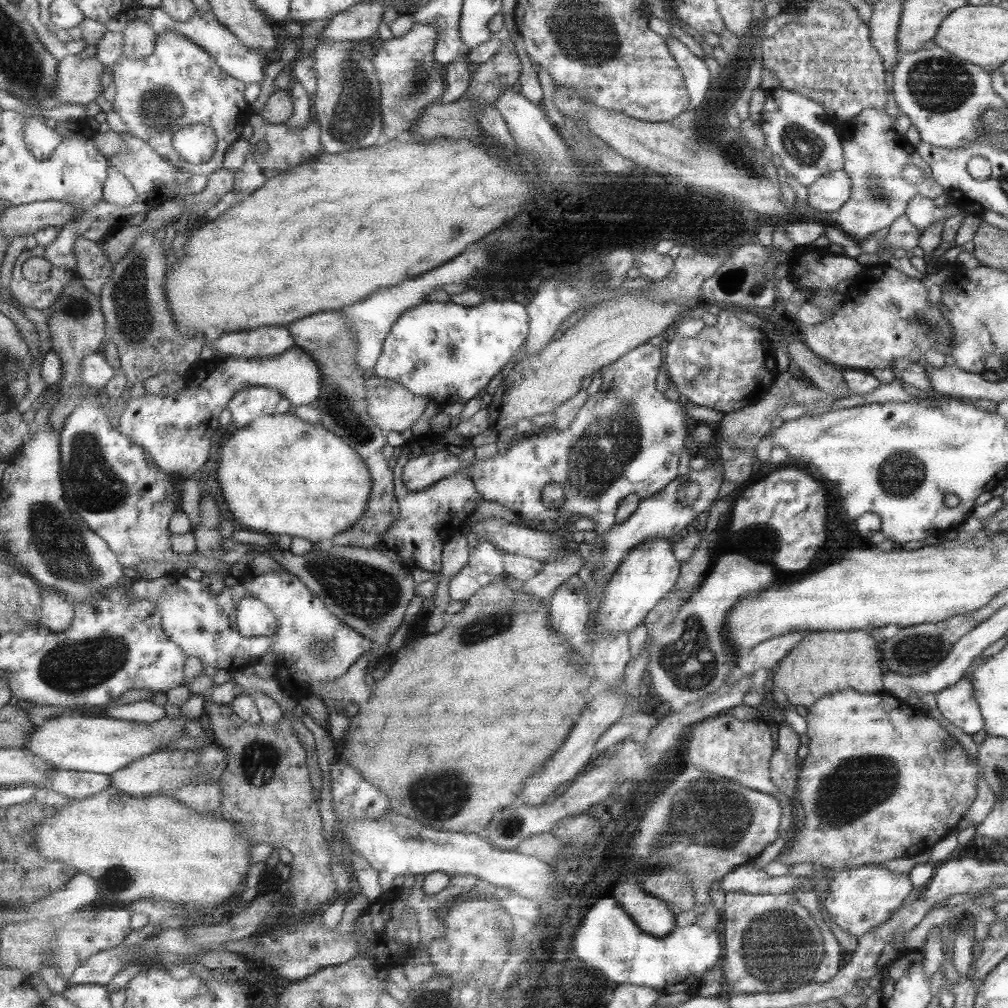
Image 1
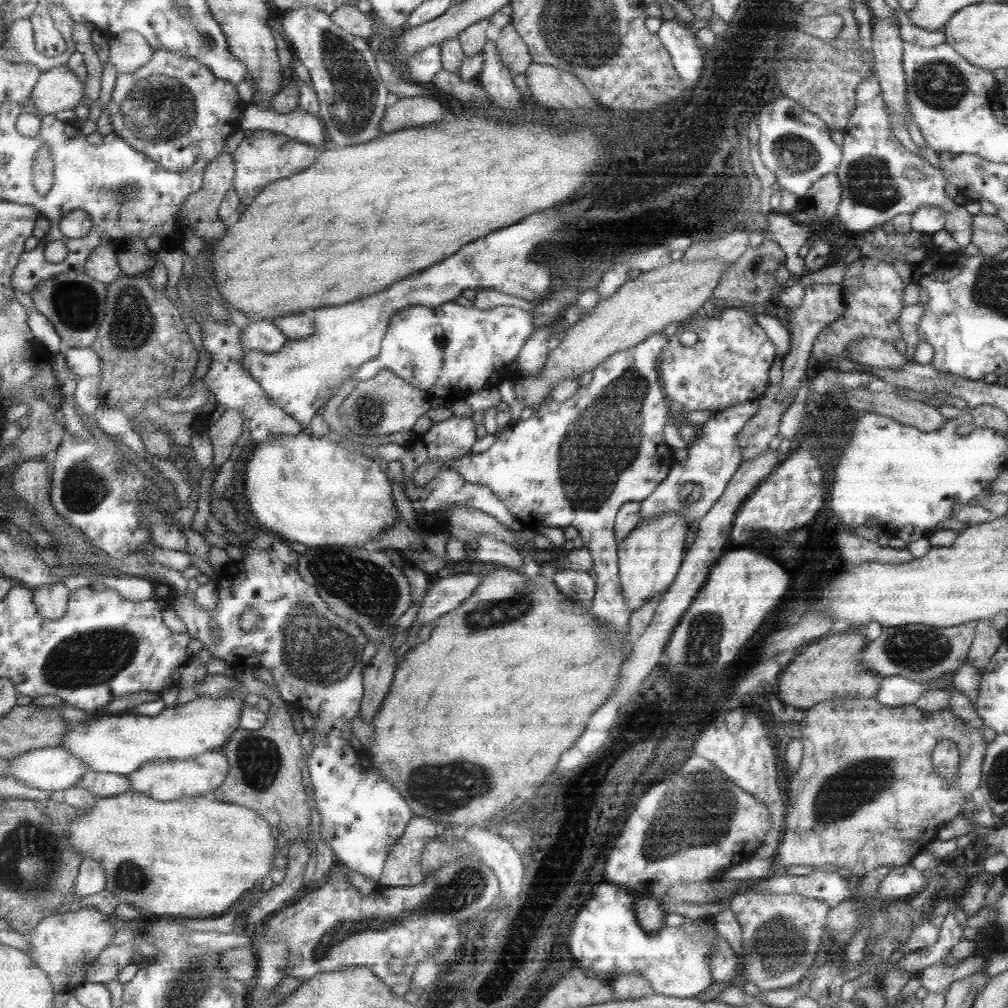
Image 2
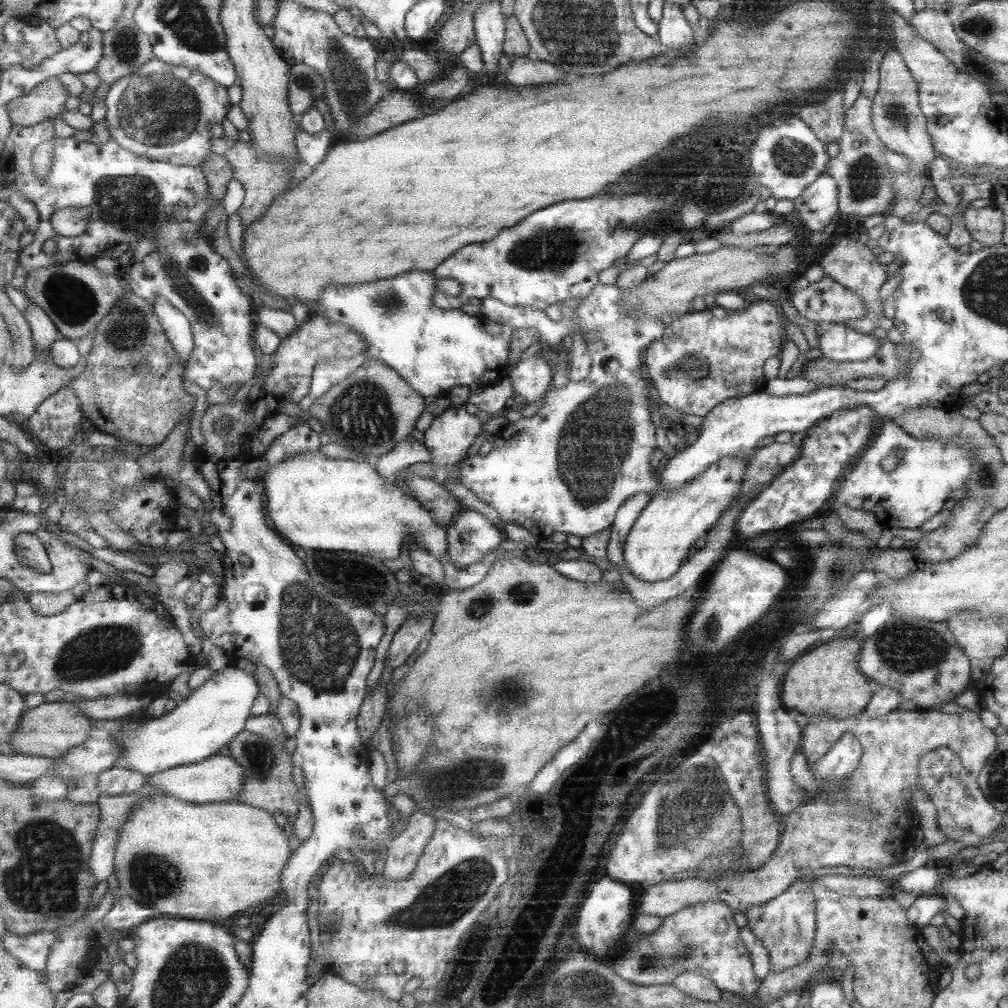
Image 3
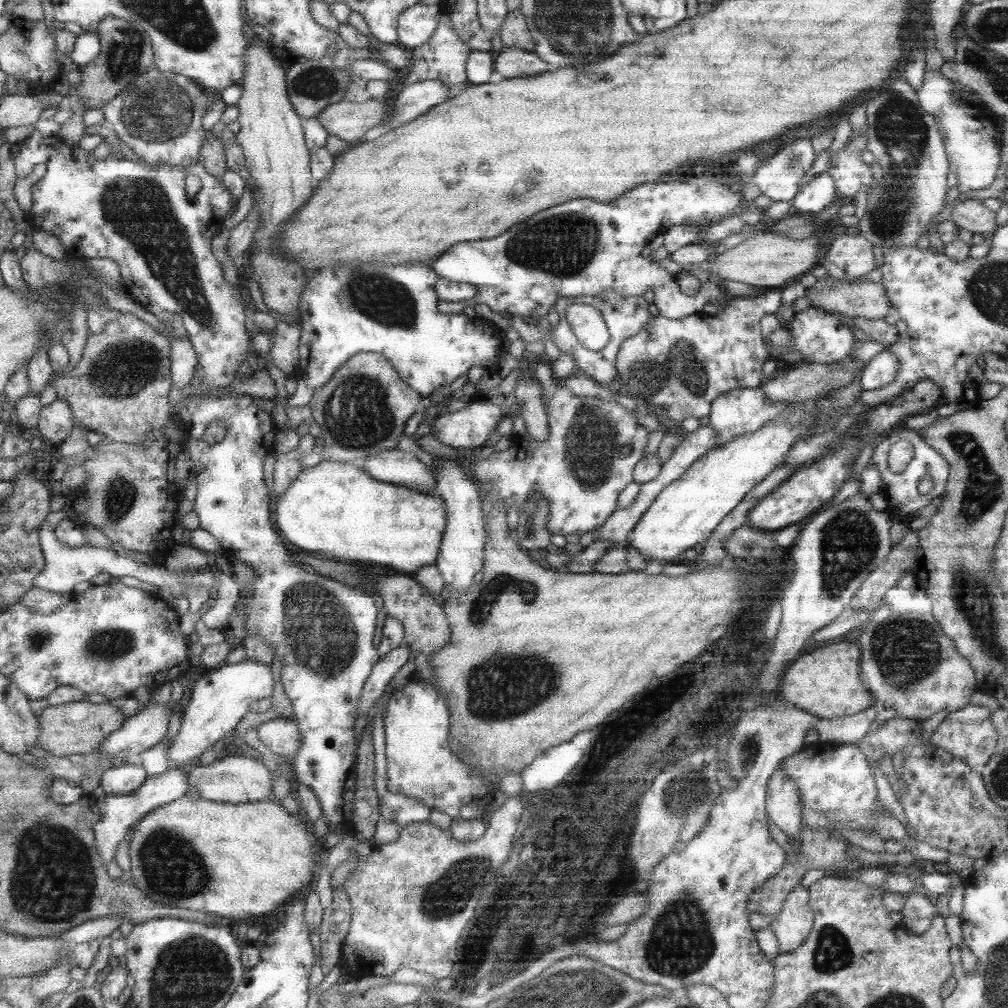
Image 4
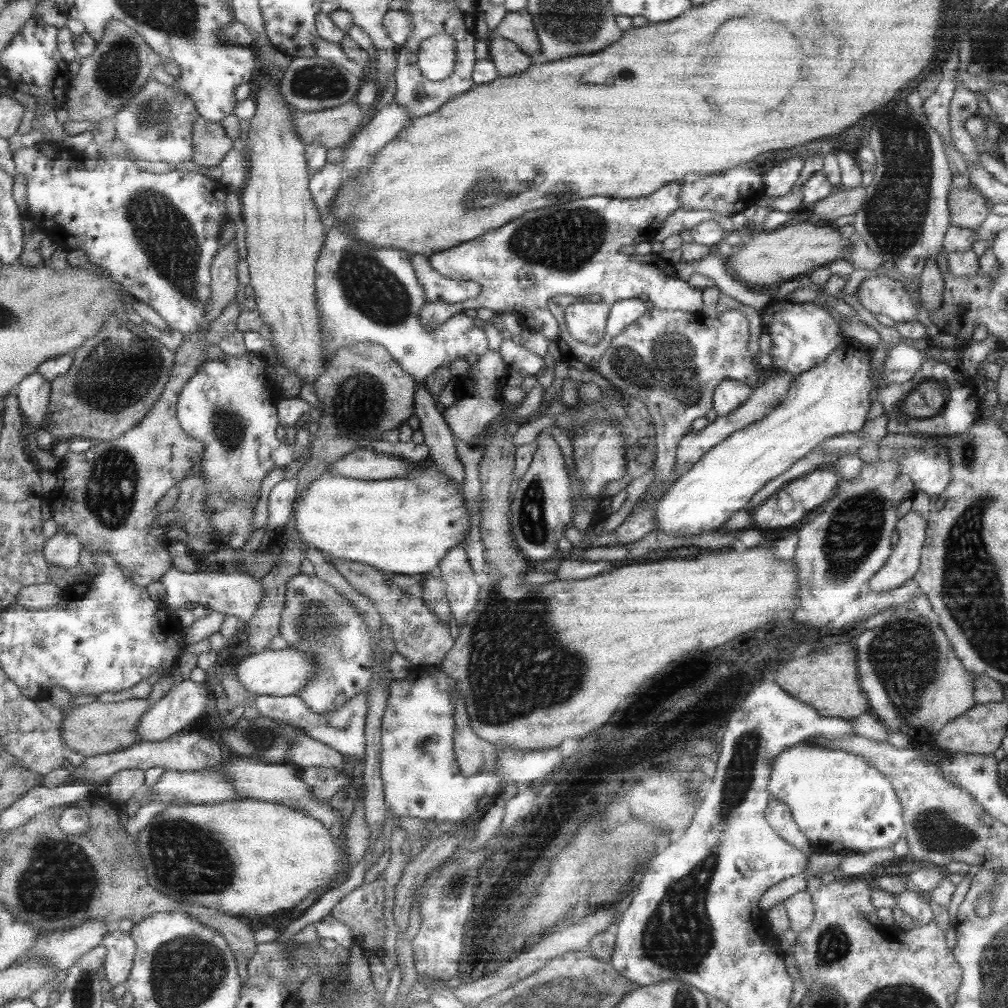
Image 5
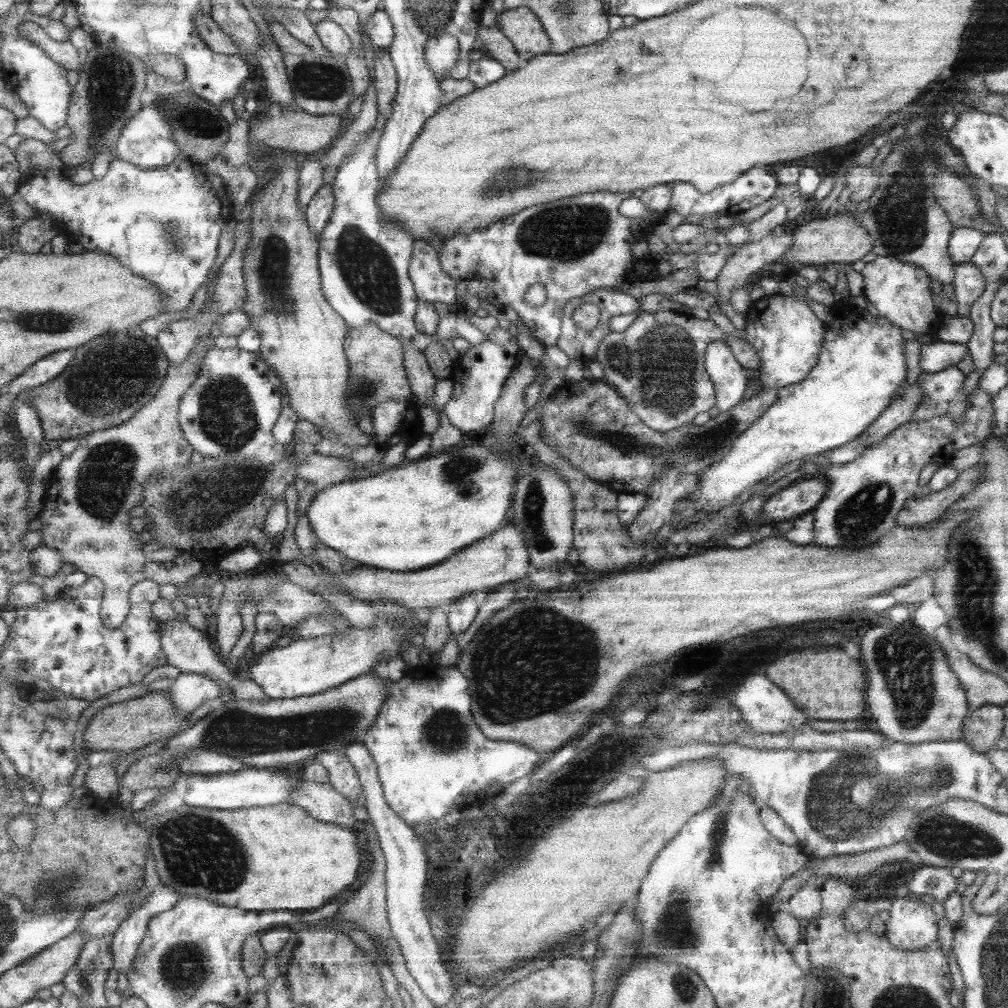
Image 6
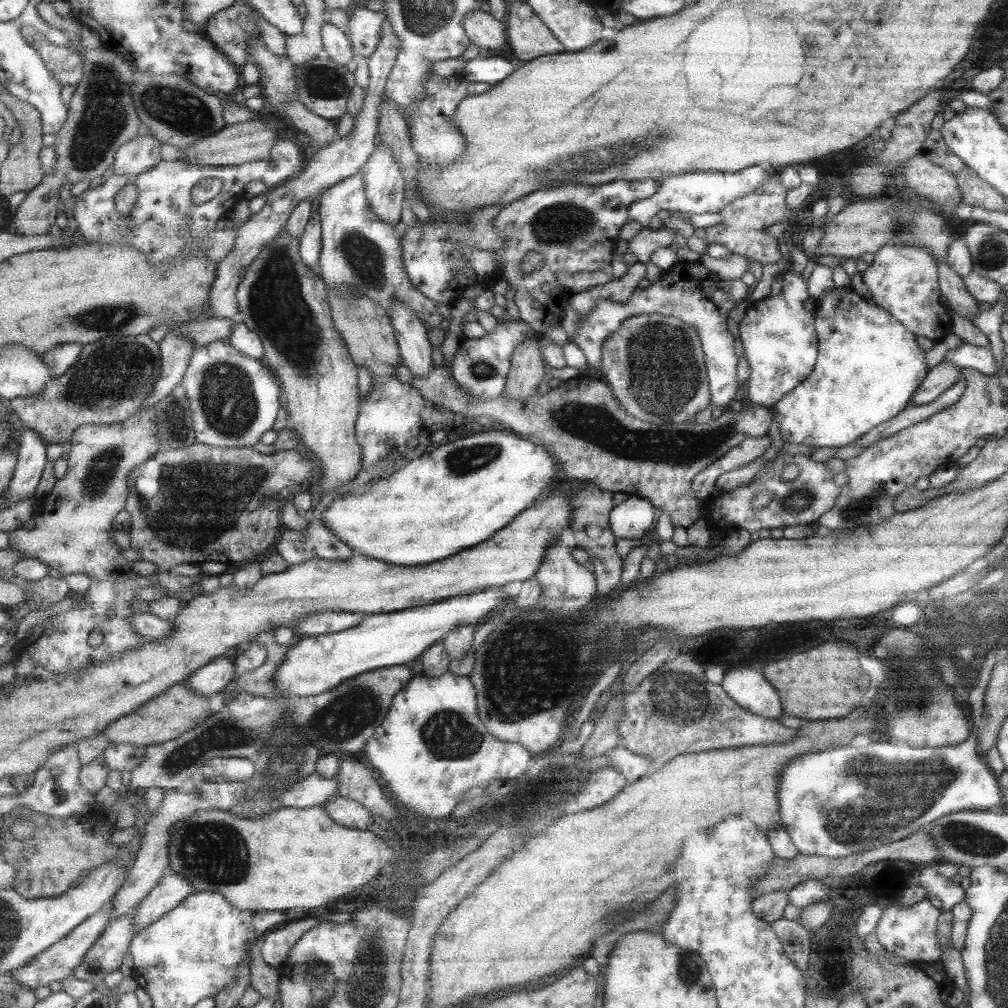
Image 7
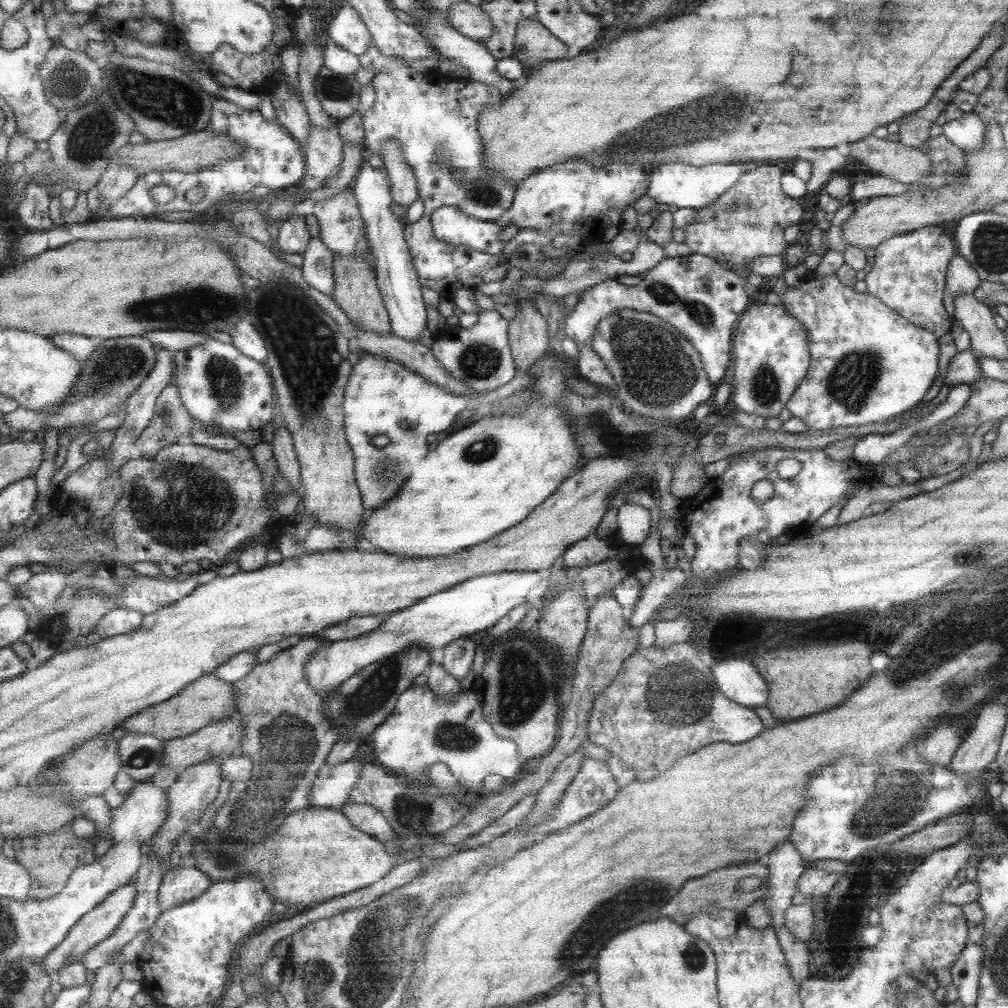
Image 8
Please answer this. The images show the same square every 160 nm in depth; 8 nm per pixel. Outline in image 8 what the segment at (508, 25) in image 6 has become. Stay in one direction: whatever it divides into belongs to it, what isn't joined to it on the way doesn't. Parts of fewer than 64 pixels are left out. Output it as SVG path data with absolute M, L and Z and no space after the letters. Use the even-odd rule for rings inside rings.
M527 18L518 24L514 56L527 68L569 58L570 48L537 18Z

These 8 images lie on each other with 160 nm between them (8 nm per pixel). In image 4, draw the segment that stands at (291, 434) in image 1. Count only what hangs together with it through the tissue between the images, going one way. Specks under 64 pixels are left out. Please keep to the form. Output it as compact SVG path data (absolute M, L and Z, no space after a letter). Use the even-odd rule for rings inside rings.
M321 461L302 470L299 479L277 500L276 525L287 540L321 552L329 558L375 562L391 572L414 575L420 568L438 561L447 526L447 511L439 495L379 481L355 463Z

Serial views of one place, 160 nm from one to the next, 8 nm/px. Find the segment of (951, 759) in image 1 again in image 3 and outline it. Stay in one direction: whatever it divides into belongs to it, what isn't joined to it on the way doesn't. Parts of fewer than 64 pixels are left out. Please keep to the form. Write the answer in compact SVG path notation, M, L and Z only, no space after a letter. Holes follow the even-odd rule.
M969 710L961 714L942 714L939 711L900 711L889 713L881 717L863 717L859 714L855 717L835 718L827 715L809 716L808 723L801 731L800 752L806 759L807 770L814 767L814 762L829 751L844 733L855 736L859 742L861 756L857 768L848 774L848 777L840 784L818 784L820 794L814 797L808 792L808 802L787 814L781 823L781 831L777 846L771 852L769 860L761 866L743 874L723 876L717 880L701 879L694 875L687 875L677 879L653 884L636 898L637 912L645 916L659 916L659 918L675 914L680 908L689 906L699 901L720 900L733 912L743 912L748 908L765 904L768 900L779 896L801 876L817 874L818 868L834 866L846 866L847 868L863 868L879 872L893 864L897 864L897 858L903 855L904 850L919 841L919 824L913 820L913 807L909 804L909 790L918 788L916 780L916 768L919 768L919 758L935 748L944 747L951 750L959 759L961 768L976 775L984 766L986 759L994 751L997 737L992 730L983 726L978 714Z

